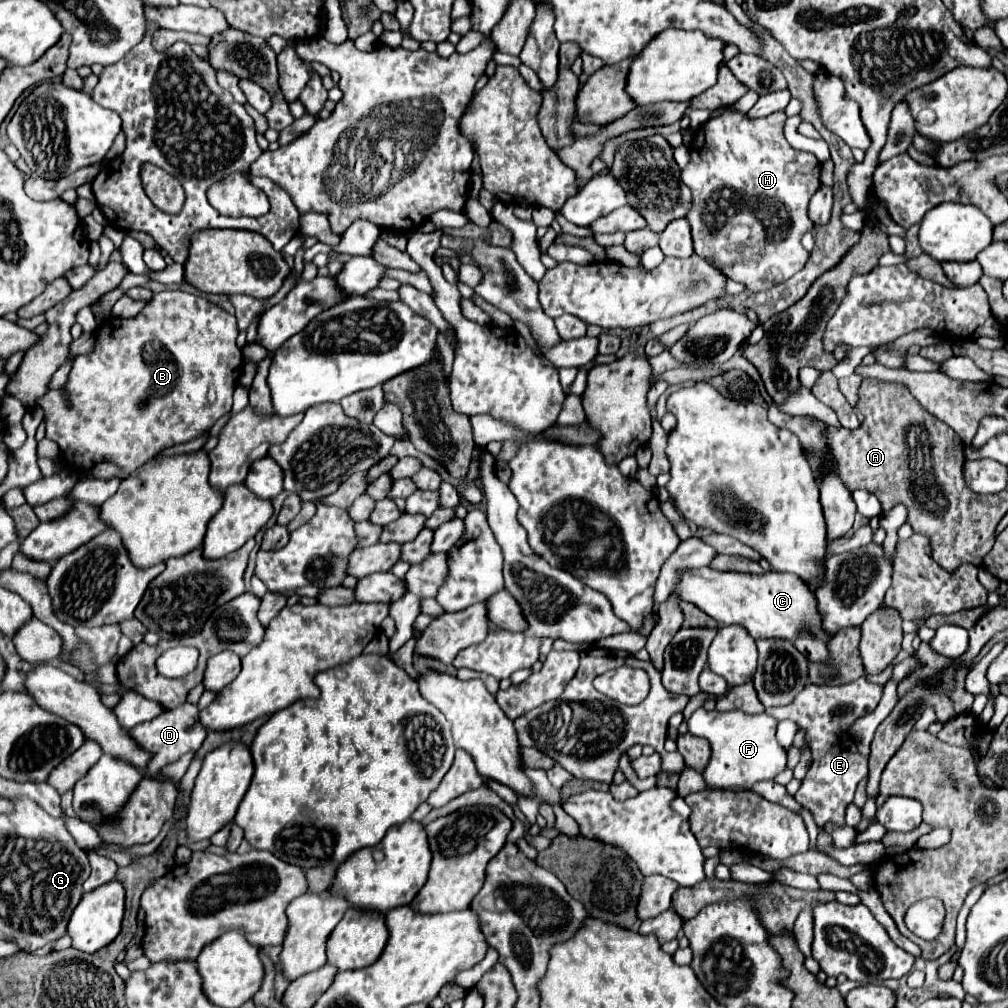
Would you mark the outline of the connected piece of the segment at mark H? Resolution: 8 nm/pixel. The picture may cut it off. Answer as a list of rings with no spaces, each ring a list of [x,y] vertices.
[[[719,108],[719,116],[711,118],[697,132],[693,132],[693,146],[689,146],[691,162],[681,172],[683,182],[693,194],[693,206],[687,220],[693,232],[695,252],[709,262],[715,262],[727,278],[741,282],[747,290],[755,292],[789,280],[809,258],[809,252],[801,246],[801,238],[813,230],[807,210],[811,196],[821,186],[821,162],[811,152],[791,148],[783,136],[785,118],[785,110],[773,112],[765,118],[749,118],[745,112]]]

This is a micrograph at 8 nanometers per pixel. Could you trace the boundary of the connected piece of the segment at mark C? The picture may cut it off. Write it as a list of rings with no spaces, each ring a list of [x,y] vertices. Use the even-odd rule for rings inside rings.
[[[699,568],[685,572],[679,586],[675,588],[683,600],[693,602],[705,614],[715,618],[719,626],[741,624],[749,630],[755,640],[789,640],[793,642],[801,632],[811,634],[825,644],[833,638],[823,628],[823,618],[817,610],[817,598],[811,586],[787,572],[765,572],[765,574],[743,574],[743,572],[717,572],[711,568]]]

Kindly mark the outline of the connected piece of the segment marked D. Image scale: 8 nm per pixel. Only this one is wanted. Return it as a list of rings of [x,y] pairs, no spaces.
[[[187,702],[177,706],[177,708],[173,708],[173,710],[161,712],[157,718],[153,718],[149,722],[143,722],[143,724],[131,728],[129,734],[131,734],[131,738],[137,742],[137,746],[141,750],[147,750],[151,754],[151,758],[147,762],[147,770],[145,770],[151,776],[155,776],[163,766],[177,762],[183,754],[197,752],[199,746],[203,744],[205,736],[207,736],[203,726],[199,726],[199,710],[197,710],[197,706],[187,704]]]

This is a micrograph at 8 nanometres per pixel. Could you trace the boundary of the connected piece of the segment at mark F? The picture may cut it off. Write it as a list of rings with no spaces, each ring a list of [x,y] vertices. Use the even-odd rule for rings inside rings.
[[[695,710],[689,718],[689,732],[693,736],[703,736],[711,744],[711,758],[703,770],[705,784],[711,790],[731,790],[737,786],[743,790],[751,790],[753,784],[761,780],[773,780],[779,772],[783,772],[787,768],[787,752],[775,738],[775,726],[777,720],[767,716],[765,712],[745,714],[739,710]]]

